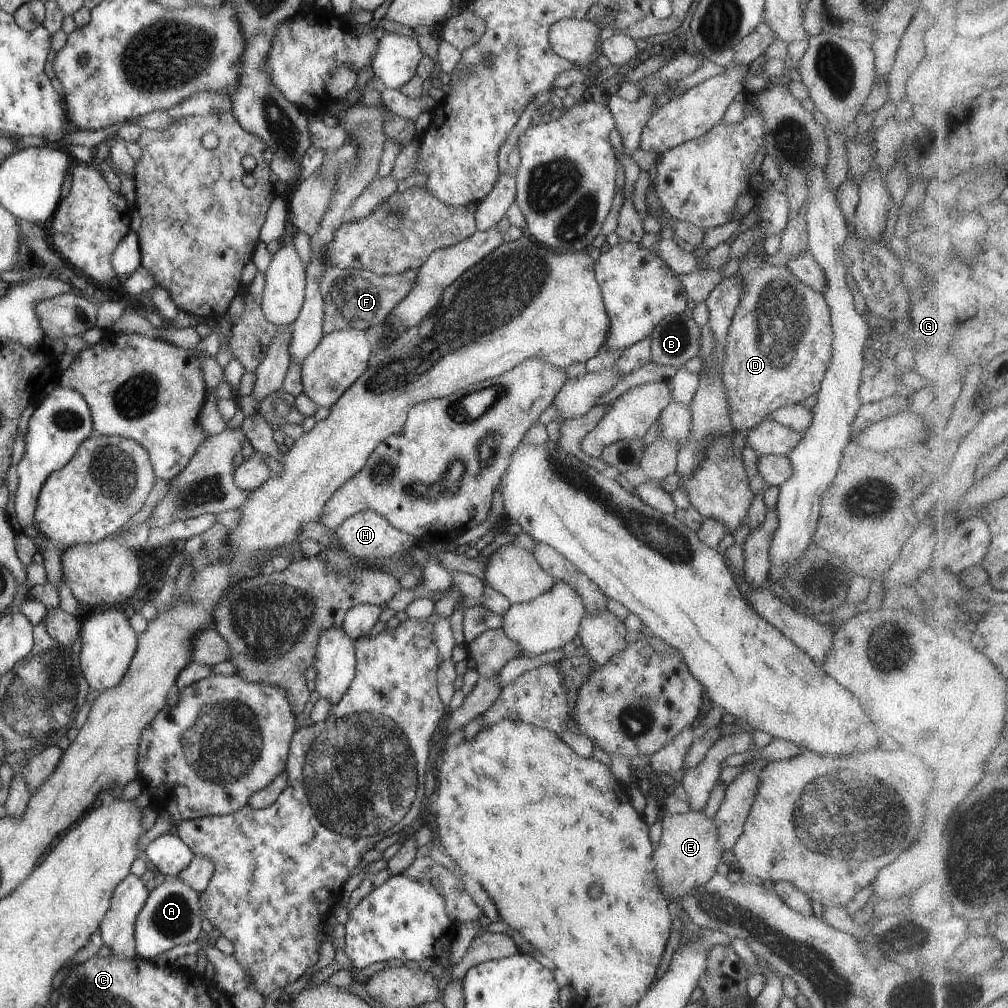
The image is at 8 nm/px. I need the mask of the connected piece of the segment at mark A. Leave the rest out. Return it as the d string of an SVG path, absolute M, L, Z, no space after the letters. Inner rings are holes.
M177 876L167 878L160 886L152 889L138 913L134 927L136 956L151 960L156 954L166 952L178 944L190 944L197 940L202 932L200 923L204 919L199 894Z

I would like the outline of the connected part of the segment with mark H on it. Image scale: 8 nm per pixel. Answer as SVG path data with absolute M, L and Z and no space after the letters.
M373 510L357 512L347 518L336 530L341 546L349 555L358 559L372 559L373 557L388 558L394 554L404 554L410 547L416 545L411 534L402 532L388 522L380 513Z

